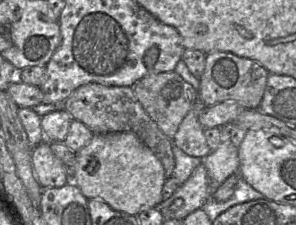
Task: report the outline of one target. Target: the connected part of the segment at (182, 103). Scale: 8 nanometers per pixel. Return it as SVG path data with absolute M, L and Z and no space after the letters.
M175 71L149 73L137 81L132 88L146 113L170 139L173 139L179 125L199 100L198 91Z

